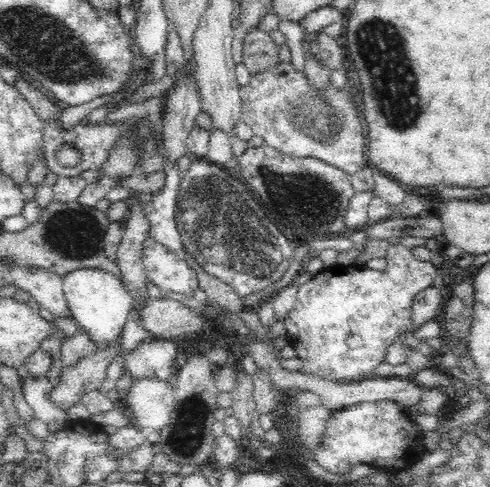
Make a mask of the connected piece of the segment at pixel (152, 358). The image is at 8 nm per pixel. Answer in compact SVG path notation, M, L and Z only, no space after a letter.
M152 338L143 340L124 356L124 368L131 380L154 378L172 381L178 348L176 342Z

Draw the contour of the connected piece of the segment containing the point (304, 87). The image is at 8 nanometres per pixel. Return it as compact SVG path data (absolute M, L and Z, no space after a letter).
M278 62L270 70L259 72L240 87L241 121L245 122L256 136L261 136L266 145L272 146L284 156L306 157L332 164L348 175L359 172L368 165L367 132L362 115L354 103L354 94L349 88L338 90L328 85L323 91L312 89L305 71L298 71L290 62Z

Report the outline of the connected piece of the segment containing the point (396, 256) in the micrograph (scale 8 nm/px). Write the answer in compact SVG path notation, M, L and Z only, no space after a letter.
M400 243L389 246L386 259L383 272L370 269L365 264L343 266L336 263L314 275L310 282L298 286L296 303L283 323L288 352L301 358L304 373L320 375L330 381L359 381L374 377L374 369L384 361L387 346L411 327L412 302L418 292L433 286L437 267L430 261L418 260L410 253L410 248Z

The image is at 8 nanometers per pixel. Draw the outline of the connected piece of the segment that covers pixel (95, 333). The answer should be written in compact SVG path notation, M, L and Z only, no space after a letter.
M94 268L76 269L62 278L63 292L78 326L84 328L97 348L113 343L121 335L133 303L121 280L104 269Z

